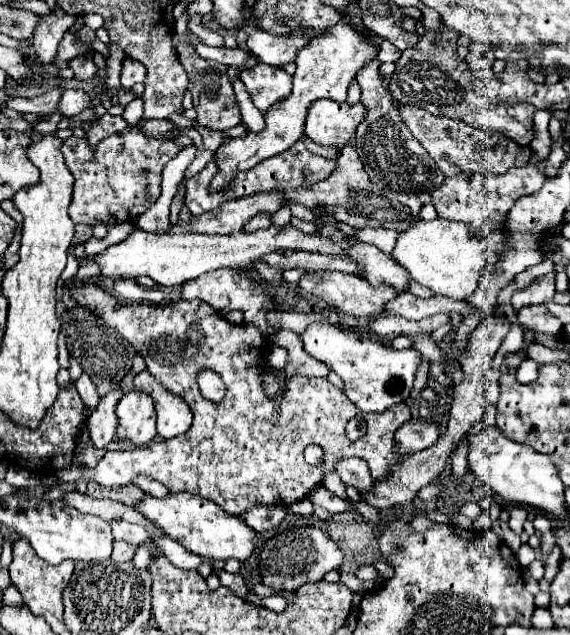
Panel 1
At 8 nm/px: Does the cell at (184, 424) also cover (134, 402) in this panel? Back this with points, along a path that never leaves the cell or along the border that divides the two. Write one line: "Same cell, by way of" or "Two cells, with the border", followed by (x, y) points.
Two cells, with the border (135, 389), (141, 391), (141, 393), (148, 394), (149, 397), (152, 397), (153, 405), (157, 414), (157, 431), (159, 434), (159, 438)

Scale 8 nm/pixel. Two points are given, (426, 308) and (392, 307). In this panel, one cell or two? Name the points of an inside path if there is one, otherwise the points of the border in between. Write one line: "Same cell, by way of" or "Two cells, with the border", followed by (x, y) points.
Same cell, by way of (421, 313)

